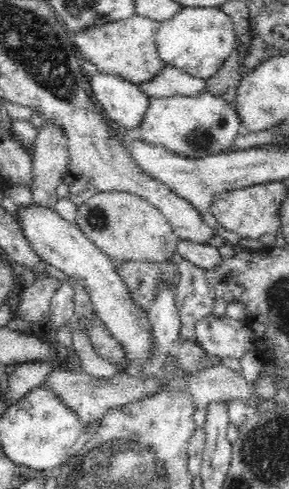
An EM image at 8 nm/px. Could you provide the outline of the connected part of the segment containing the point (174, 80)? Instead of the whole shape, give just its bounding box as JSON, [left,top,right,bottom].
[138,66,208,98]

